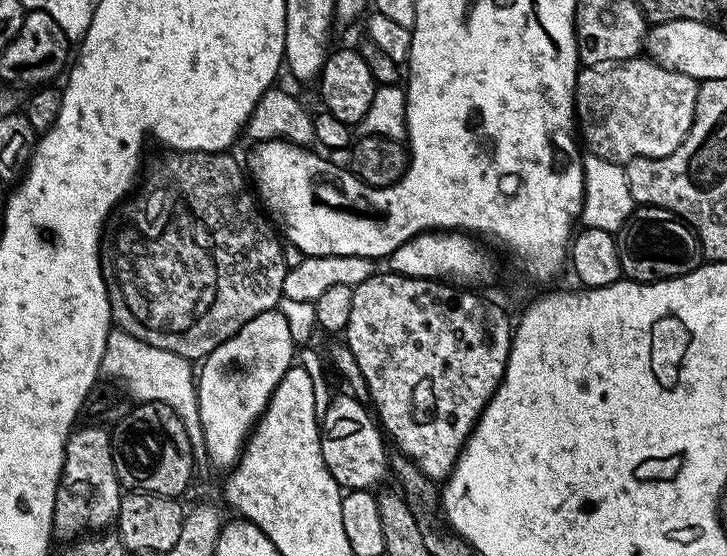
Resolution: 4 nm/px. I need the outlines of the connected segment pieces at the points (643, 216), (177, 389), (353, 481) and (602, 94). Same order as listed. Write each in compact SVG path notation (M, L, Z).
M644 206L620 229L616 236L620 255L621 273L640 284L653 284L659 280L673 280L685 276L705 263L700 238L679 216L665 208Z
M114 328L107 336L106 350L103 352L100 363L100 373L103 377L110 376L122 380L137 403L158 401L170 406L186 426L193 465L198 468L209 465L205 436L202 434L201 418L198 414L196 372L191 361L174 354L173 351L150 346L149 343L134 338L129 332Z
M351 394L340 396L333 402L332 405L330 404L331 403L323 409L322 427L320 430L322 458L326 462L326 466L330 470L330 474L340 483L341 489L375 489L375 484L378 483L384 475L389 475L390 455L388 456L387 450L384 449L385 437L378 431L378 424L374 419L373 413Z
M641 54L632 60L618 64L593 64L584 66L576 73L576 123L579 135L588 143L587 151L598 158L606 158L615 164L627 165L628 161L645 156L662 158L674 154L686 138L694 122L694 110L698 102L700 84L686 74L666 70L666 66L649 60Z

